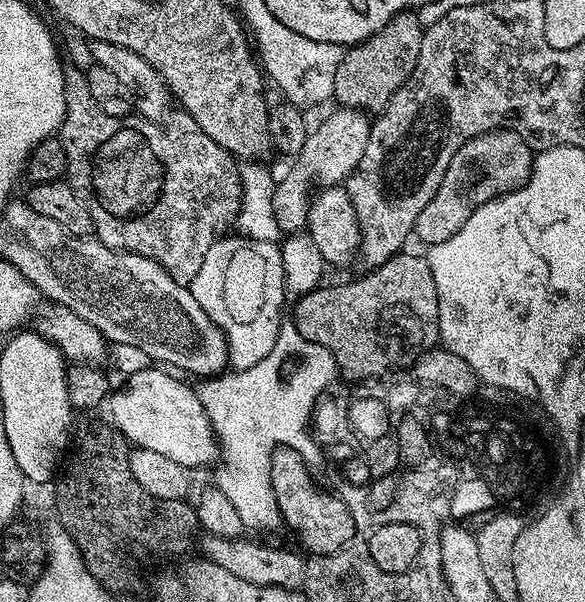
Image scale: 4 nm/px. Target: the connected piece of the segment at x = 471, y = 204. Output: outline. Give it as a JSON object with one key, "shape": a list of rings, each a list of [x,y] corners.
{"shape":[[[508,128],[483,132],[467,140],[458,154],[454,154],[434,198],[430,198],[426,210],[418,214],[415,239],[420,239],[424,246],[431,246],[458,234],[458,230],[466,226],[466,218],[470,218],[478,206],[523,188],[532,173],[533,159],[534,149]]]}

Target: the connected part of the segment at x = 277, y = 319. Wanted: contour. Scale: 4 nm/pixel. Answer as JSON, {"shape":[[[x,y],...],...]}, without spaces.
{"shape":[[[228,234],[214,242],[210,250],[206,250],[206,258],[202,258],[202,266],[198,274],[194,274],[190,285],[194,298],[198,298],[198,306],[216,325],[224,331],[228,339],[228,359],[233,369],[252,367],[270,350],[274,350],[274,342],[280,333],[280,325],[284,312],[284,271],[282,270],[282,254],[276,244],[265,240],[251,240],[239,234]]]}

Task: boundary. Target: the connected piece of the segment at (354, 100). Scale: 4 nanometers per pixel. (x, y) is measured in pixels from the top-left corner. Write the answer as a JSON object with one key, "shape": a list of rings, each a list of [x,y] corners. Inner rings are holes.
{"shape":[[[415,11],[400,12],[382,30],[366,38],[361,44],[353,44],[347,49],[334,70],[334,90],[332,95],[337,105],[359,108],[365,114],[379,114],[394,98],[394,94],[410,78],[414,66],[418,66],[418,50],[422,50],[425,25]]]}

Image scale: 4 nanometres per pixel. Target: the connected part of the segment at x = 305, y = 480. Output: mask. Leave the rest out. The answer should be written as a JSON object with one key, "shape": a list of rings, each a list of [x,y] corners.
{"shape":[[[279,446],[271,456],[270,468],[276,468],[276,472],[270,472],[272,490],[276,488],[276,480],[296,480],[296,520],[290,520],[285,525],[296,532],[301,544],[309,551],[307,553],[335,555],[347,547],[356,533],[352,513],[337,495],[319,494],[310,474],[310,466],[300,454],[289,447]]]}

